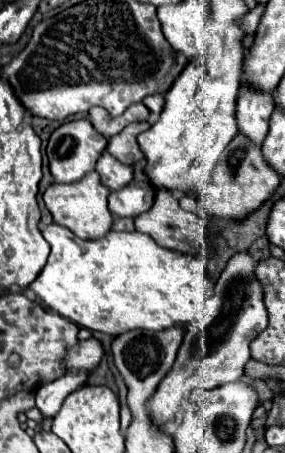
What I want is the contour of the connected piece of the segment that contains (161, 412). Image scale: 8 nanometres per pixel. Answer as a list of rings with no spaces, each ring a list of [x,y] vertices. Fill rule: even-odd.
[[[249,252],[235,254],[221,272],[215,284],[215,294],[205,302],[201,320],[185,328],[177,360],[173,362],[173,368],[169,370],[165,380],[161,380],[157,392],[153,392],[147,404],[149,416],[153,416],[153,422],[157,426],[175,422],[179,410],[193,390],[213,390],[243,378],[243,368],[251,358],[249,344],[261,330],[267,328],[269,322],[261,284],[253,276],[255,264],[257,262],[251,258]]]

